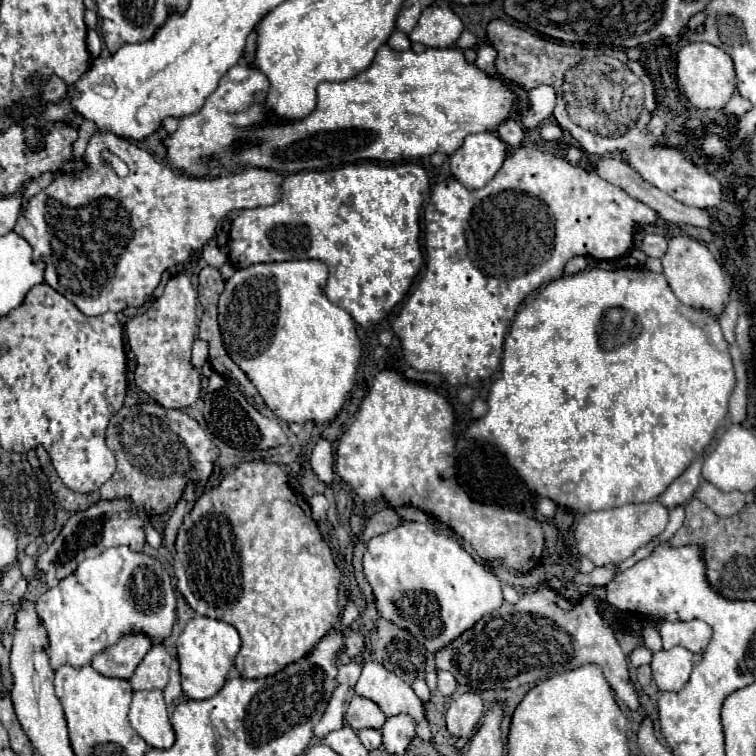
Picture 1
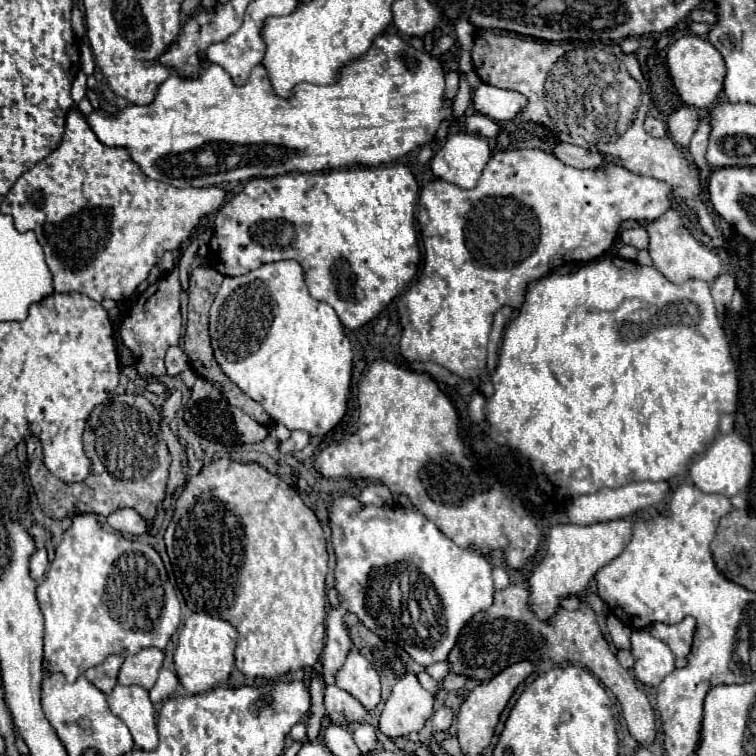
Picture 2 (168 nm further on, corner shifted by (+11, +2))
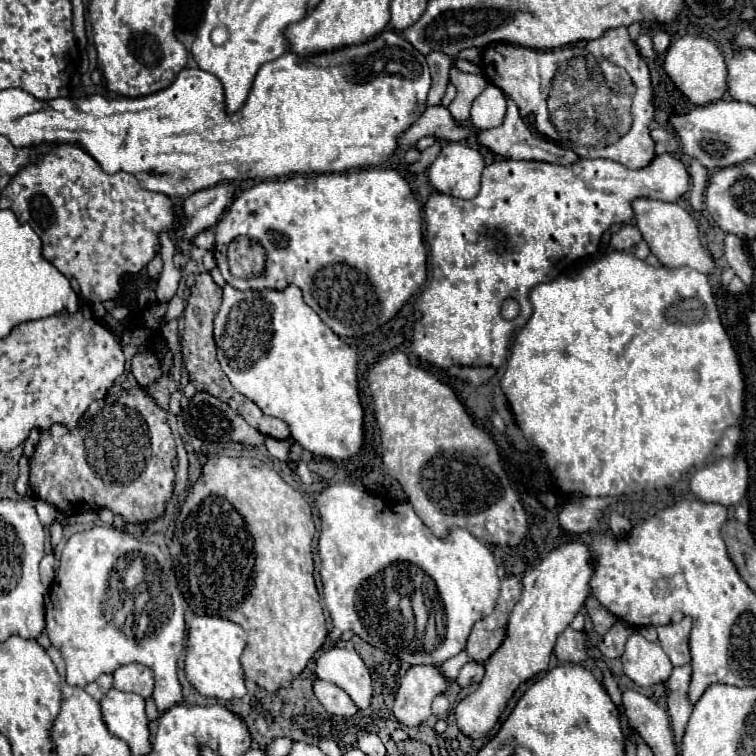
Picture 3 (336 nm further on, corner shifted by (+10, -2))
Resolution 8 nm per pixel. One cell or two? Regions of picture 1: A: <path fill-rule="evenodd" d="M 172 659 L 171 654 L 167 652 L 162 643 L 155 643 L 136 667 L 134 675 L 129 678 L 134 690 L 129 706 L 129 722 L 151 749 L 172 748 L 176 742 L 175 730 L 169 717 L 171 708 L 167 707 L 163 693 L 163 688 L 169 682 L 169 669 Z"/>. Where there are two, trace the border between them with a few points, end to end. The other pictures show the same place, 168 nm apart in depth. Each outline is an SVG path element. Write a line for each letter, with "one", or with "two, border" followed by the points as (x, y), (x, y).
A: two, border (162, 690), (156, 688), (134, 691)

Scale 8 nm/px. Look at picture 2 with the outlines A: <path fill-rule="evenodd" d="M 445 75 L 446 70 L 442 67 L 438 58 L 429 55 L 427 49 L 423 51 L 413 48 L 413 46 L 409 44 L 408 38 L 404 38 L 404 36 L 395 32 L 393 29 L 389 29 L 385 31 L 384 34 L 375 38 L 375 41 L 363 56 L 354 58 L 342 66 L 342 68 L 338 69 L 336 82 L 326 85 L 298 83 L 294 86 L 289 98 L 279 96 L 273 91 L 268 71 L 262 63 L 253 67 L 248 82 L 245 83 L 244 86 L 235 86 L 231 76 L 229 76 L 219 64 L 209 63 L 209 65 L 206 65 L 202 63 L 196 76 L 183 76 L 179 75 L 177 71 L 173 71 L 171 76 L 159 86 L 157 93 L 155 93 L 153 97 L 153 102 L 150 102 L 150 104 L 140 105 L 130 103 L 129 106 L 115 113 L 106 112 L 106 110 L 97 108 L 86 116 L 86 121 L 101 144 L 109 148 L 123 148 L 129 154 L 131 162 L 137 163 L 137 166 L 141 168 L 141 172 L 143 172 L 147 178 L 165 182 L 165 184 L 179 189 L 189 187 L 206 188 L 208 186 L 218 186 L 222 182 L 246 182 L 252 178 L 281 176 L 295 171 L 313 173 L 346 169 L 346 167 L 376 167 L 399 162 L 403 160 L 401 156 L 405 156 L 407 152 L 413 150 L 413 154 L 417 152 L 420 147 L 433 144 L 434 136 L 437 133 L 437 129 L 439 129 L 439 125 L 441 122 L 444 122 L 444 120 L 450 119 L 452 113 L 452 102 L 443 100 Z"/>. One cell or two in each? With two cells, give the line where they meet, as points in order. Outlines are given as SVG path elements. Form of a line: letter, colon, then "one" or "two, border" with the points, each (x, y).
A: one

